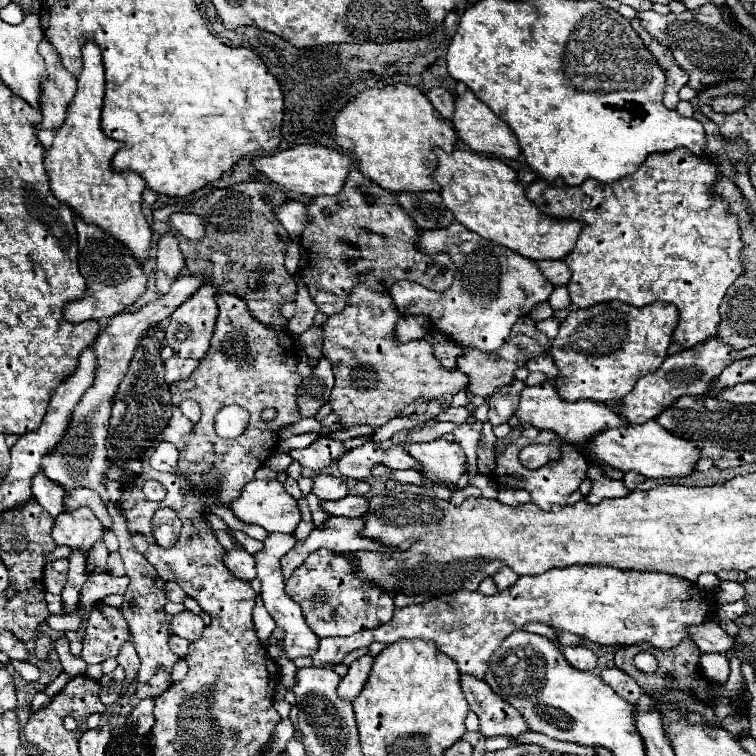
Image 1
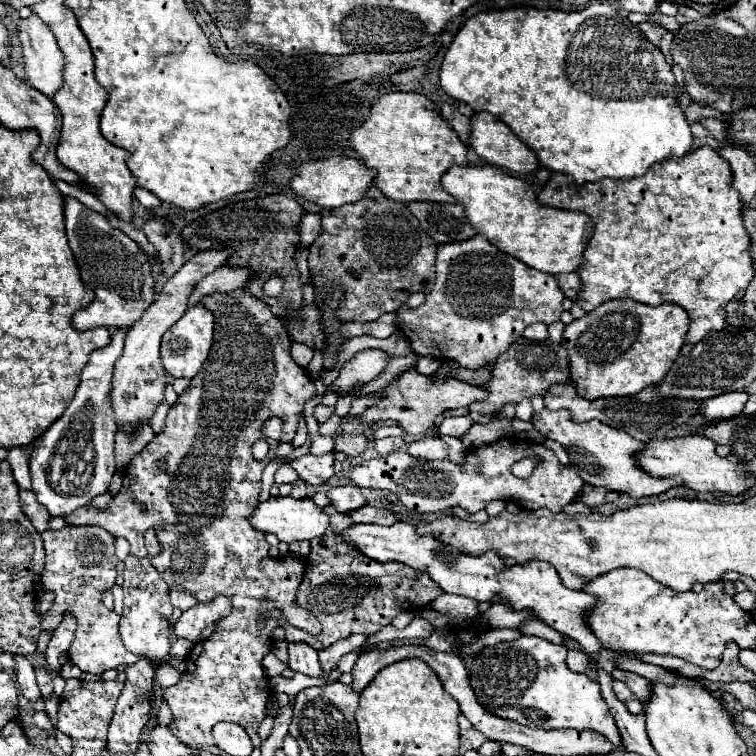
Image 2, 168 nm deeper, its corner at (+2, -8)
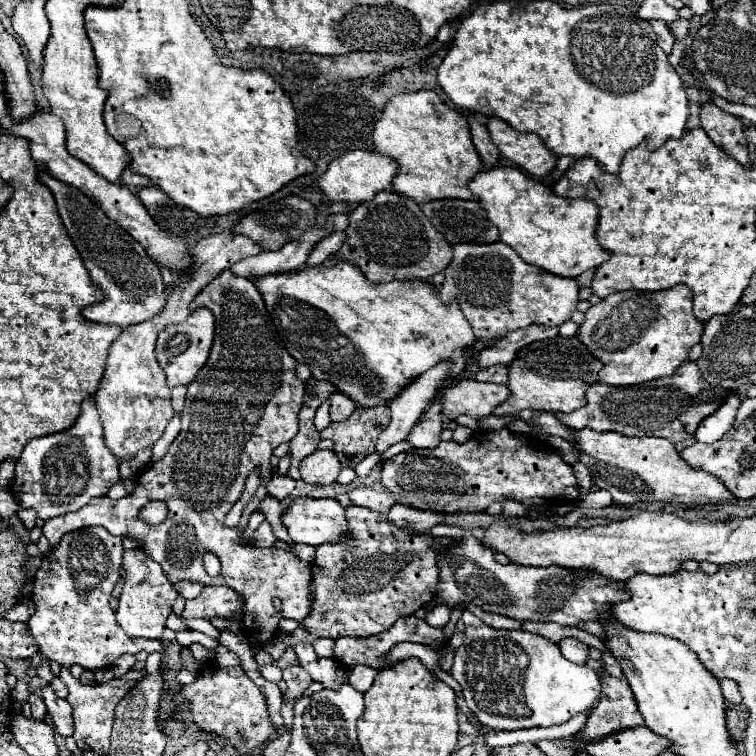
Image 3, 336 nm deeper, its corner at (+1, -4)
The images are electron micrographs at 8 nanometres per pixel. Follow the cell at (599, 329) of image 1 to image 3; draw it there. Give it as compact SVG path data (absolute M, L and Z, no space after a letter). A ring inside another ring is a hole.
M686 284L660 292L626 290L594 304L586 312L578 338L604 362L602 384L632 386L670 376L688 360L690 348L702 340L704 322L692 314L692 290Z

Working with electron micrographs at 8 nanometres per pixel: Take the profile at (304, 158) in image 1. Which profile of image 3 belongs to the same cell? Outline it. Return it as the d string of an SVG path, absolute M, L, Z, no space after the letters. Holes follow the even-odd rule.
M354 150L354 152L346 152L344 156L332 160L326 174L322 178L318 178L318 186L330 200L368 202L378 192L388 190L392 186L396 172L398 172L396 160L392 160L380 152L374 152L374 150Z

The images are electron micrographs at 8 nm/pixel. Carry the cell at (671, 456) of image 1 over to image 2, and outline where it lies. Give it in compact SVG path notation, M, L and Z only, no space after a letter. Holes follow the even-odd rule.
M681 436L681 438L661 438L661 440L649 440L645 442L645 448L635 454L635 460L645 472L653 478L667 478L667 476L679 476L683 478L685 486L695 492L729 492L729 494L741 494L747 490L755 476L745 472L745 468L739 464L739 458L731 452L729 456L717 456L715 454L715 442L707 440L705 436Z

